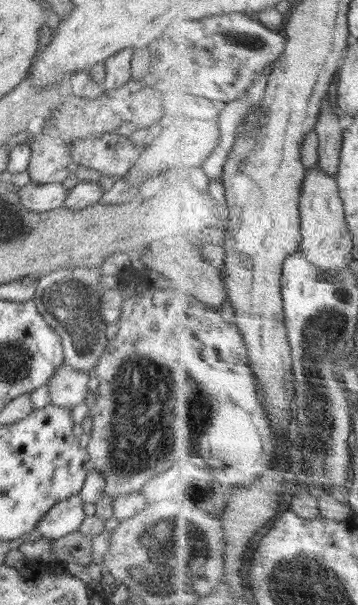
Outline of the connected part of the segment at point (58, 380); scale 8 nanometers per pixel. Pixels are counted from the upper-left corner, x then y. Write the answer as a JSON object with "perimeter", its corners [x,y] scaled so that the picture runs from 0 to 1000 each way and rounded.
{"perimeter":[[[173,598],[131,633],[140,668],[201,678],[246,656],[249,618]]]}

